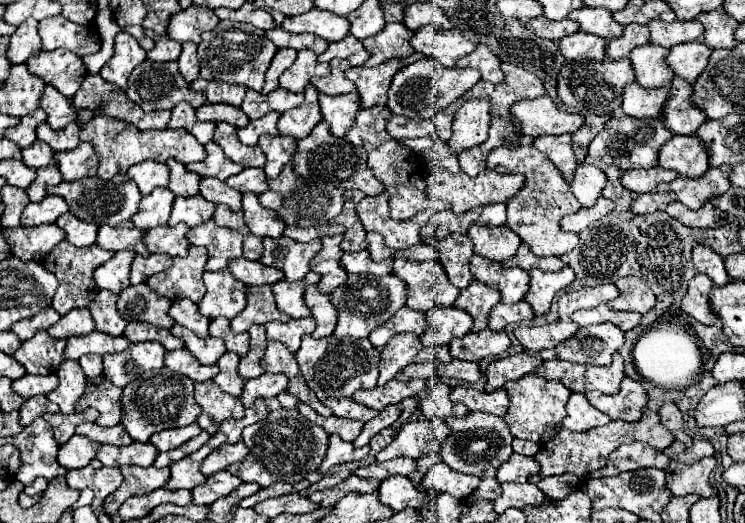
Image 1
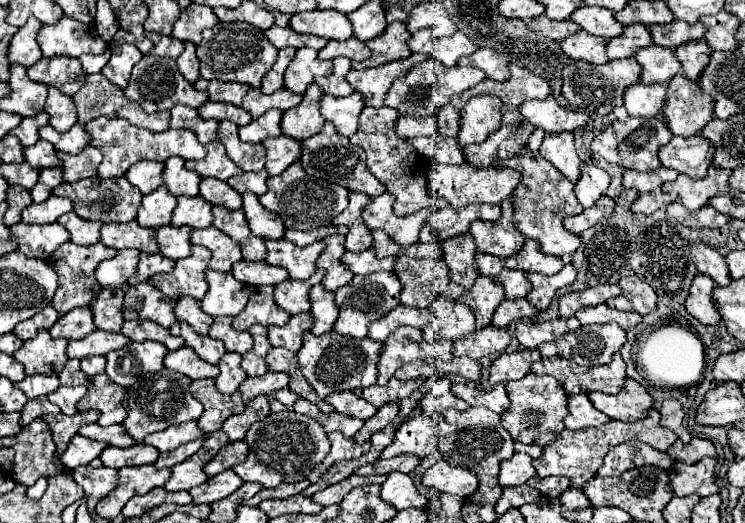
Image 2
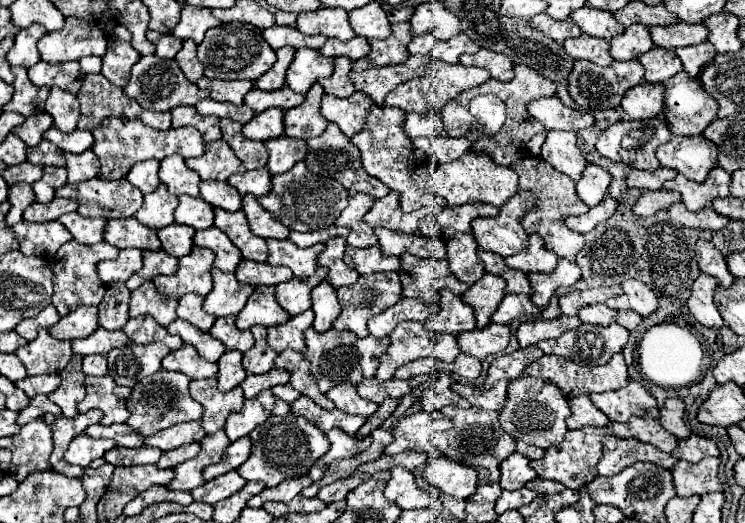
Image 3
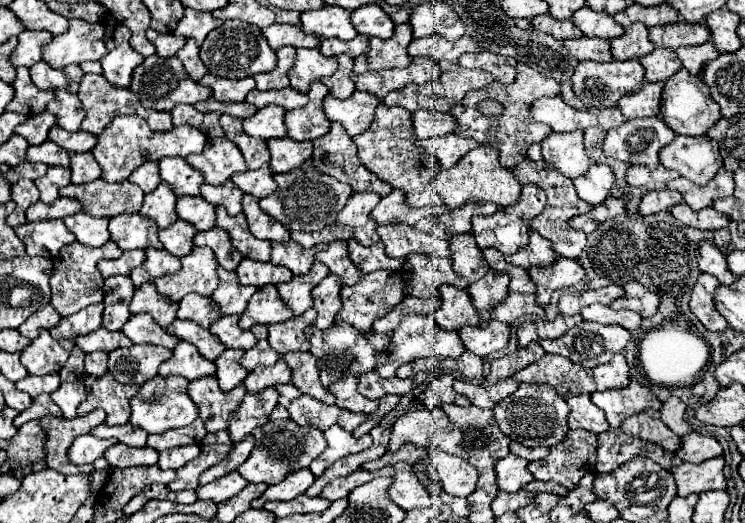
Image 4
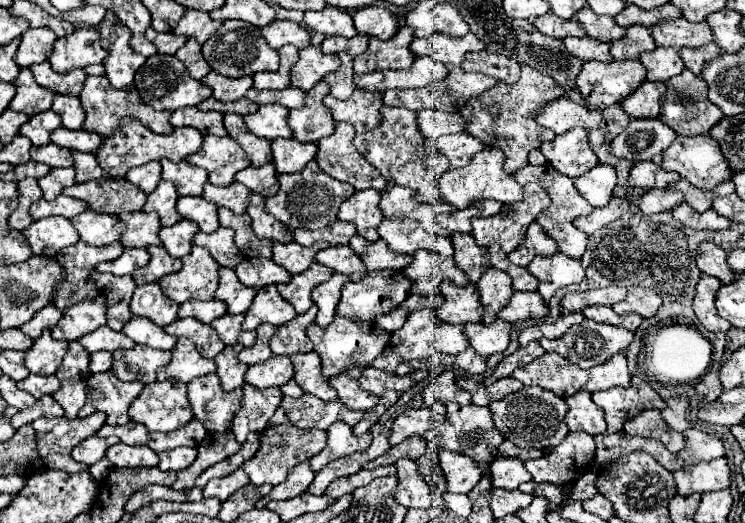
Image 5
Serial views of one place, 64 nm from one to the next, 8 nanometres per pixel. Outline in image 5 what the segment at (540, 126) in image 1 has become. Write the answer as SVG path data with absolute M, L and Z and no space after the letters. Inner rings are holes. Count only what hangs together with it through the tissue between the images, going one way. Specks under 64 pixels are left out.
M562 96L560 100L550 102L536 118L544 128L552 130L554 134L566 134L568 130L580 126L580 128L596 128L600 124L602 116L596 110L590 110L586 106L580 106L572 102L570 98Z

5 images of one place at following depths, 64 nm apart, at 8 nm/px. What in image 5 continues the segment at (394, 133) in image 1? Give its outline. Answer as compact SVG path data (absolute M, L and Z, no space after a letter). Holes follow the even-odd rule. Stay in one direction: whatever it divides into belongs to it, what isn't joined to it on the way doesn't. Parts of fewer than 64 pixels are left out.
M422 110L418 112L418 126L426 138L440 138L446 134L464 132L464 120L458 112L440 112L440 110Z

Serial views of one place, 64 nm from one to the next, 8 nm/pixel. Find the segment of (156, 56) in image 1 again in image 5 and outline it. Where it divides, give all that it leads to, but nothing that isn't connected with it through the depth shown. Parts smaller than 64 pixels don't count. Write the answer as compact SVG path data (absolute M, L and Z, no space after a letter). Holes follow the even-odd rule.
M158 32L154 38L154 44L158 48L160 54L174 54L180 46L186 44L188 38L184 36L176 36L174 32Z

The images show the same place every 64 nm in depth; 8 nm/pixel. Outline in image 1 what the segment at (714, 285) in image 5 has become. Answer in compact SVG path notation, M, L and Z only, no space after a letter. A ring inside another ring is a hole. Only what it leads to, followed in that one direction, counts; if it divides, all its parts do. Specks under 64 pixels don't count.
M696 274L690 280L688 292L682 300L682 310L702 324L714 324L718 320L718 316L710 308L710 290L712 280L706 274Z

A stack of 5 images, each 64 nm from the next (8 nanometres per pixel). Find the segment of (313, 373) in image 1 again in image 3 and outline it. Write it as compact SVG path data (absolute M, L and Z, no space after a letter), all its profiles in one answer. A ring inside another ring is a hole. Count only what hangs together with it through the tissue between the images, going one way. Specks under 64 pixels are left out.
M308 328L304 332L304 340L306 340L304 356L308 356L308 360L312 362L312 374L322 394L326 394L332 386L340 382L358 384L364 378L374 378L378 360L388 348L388 338L374 338L374 336L358 338L354 332L344 332L336 328L330 328L324 334L318 334L314 328Z

